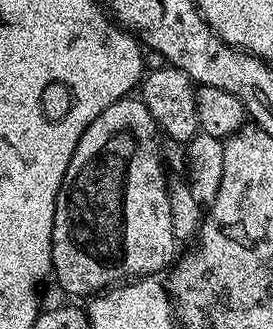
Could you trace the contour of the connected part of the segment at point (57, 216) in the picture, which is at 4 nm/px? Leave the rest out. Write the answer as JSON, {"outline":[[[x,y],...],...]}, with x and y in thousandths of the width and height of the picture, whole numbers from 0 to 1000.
{"outline":[[[473,292],[403,316],[286,426],[205,599],[190,696],[190,833],[242,891],[348,900],[473,848],[582,836],[582,821],[612,824],[634,805],[652,739],[623,693],[615,544],[571,407],[579,386],[535,316]]]}

